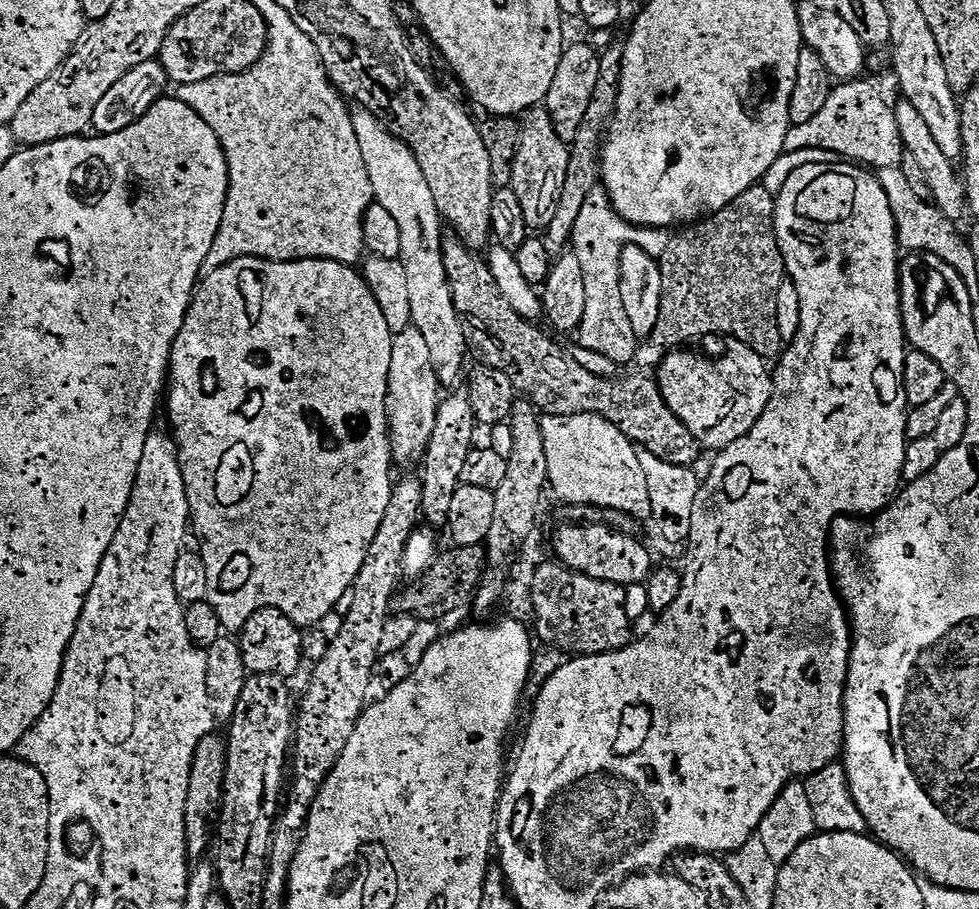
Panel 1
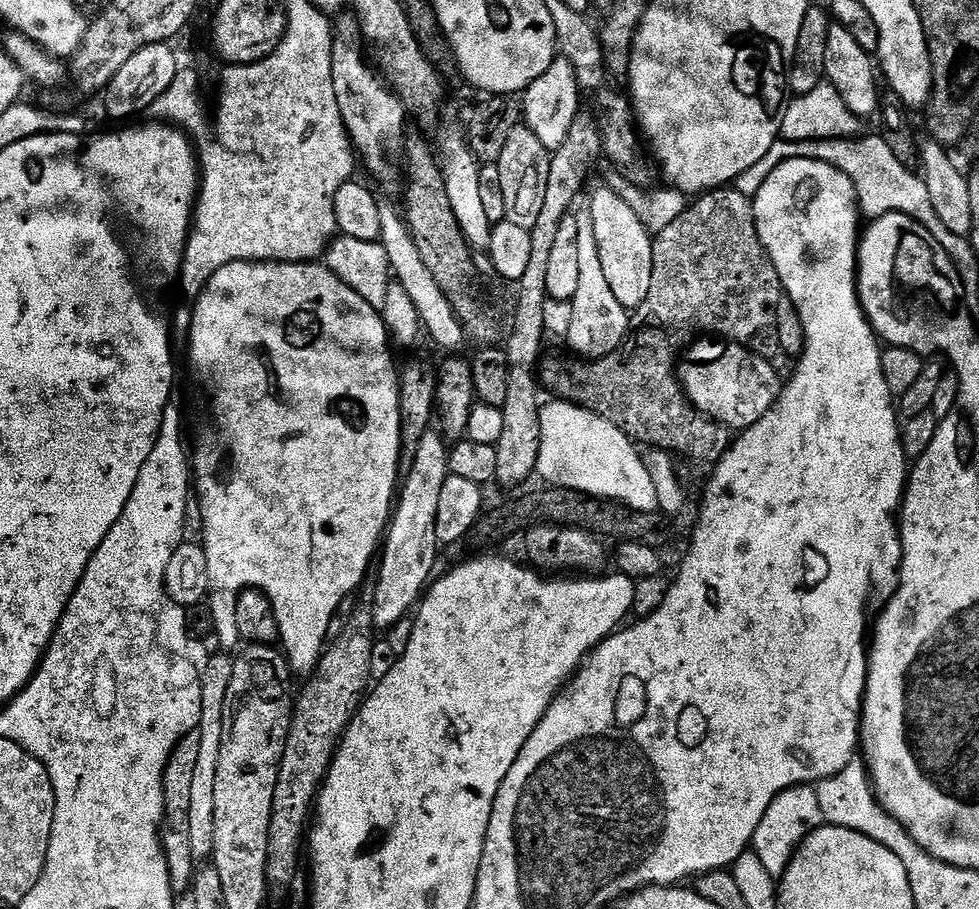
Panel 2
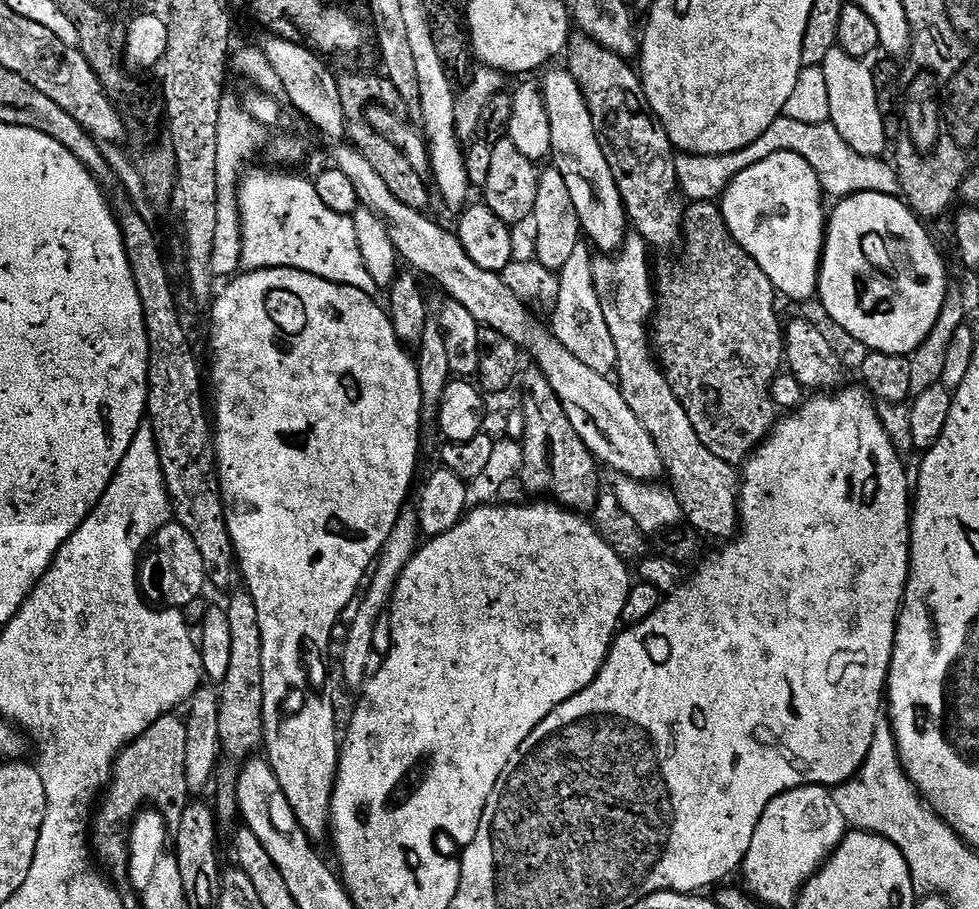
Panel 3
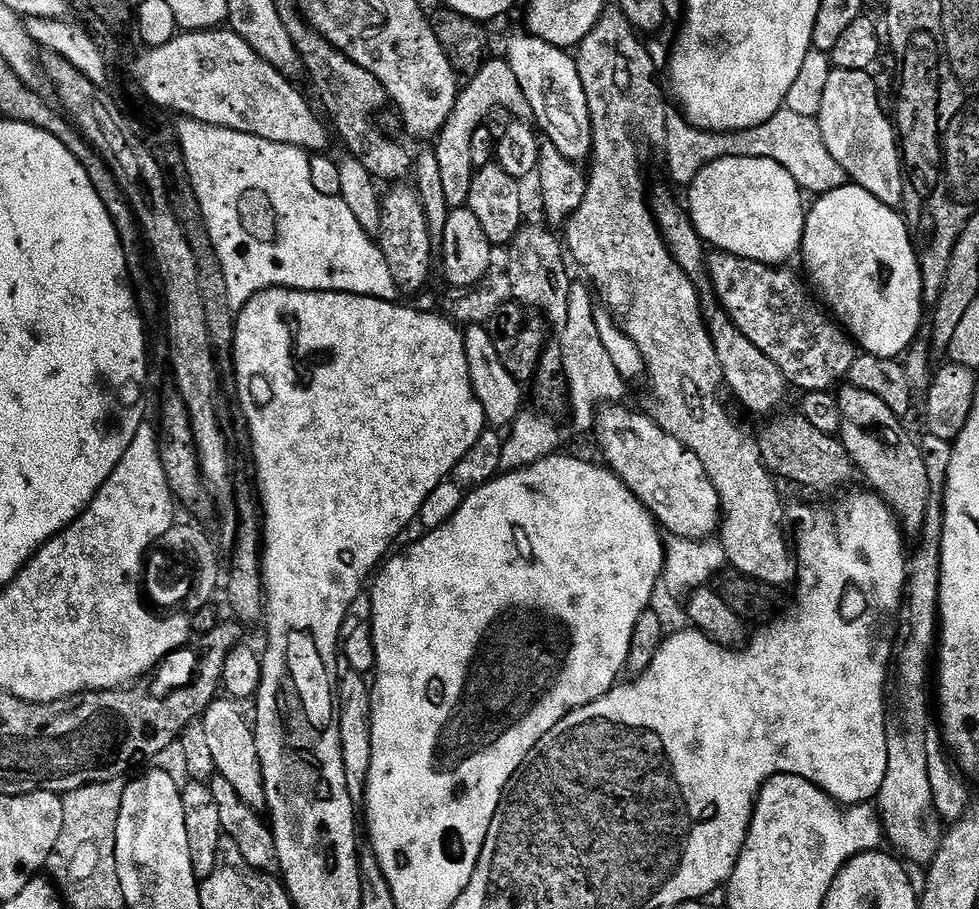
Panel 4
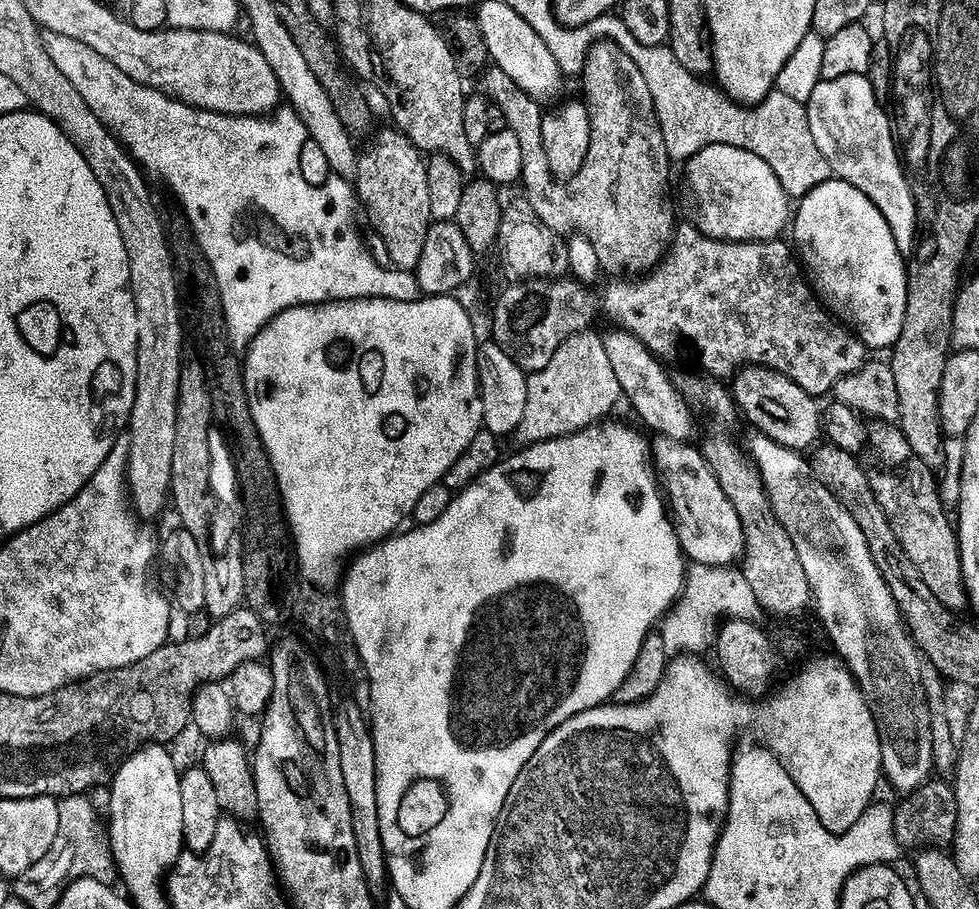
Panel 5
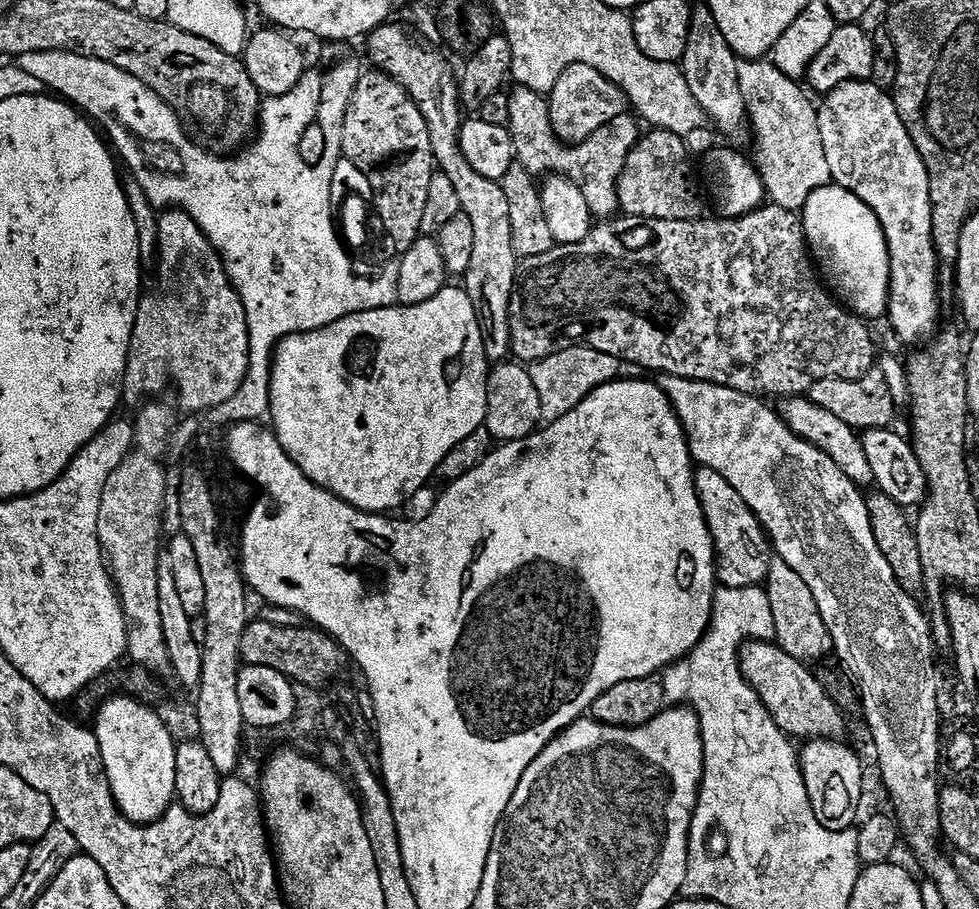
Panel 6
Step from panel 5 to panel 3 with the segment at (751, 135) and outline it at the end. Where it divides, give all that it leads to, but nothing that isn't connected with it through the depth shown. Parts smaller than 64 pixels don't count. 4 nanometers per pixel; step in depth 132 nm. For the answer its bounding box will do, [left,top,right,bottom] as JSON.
[676,118,865,202]

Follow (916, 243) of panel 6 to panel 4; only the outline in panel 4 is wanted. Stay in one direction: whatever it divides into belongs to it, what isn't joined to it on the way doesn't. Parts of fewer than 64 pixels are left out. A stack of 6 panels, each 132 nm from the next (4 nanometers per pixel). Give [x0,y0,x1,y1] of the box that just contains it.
[818,68,904,209]

